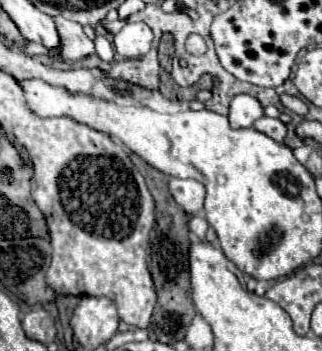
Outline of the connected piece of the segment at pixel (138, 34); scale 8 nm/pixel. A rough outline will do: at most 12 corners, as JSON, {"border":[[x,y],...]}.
{"border":[[142,21],[116,33],[116,53],[142,57],[152,47],[152,31]]}

